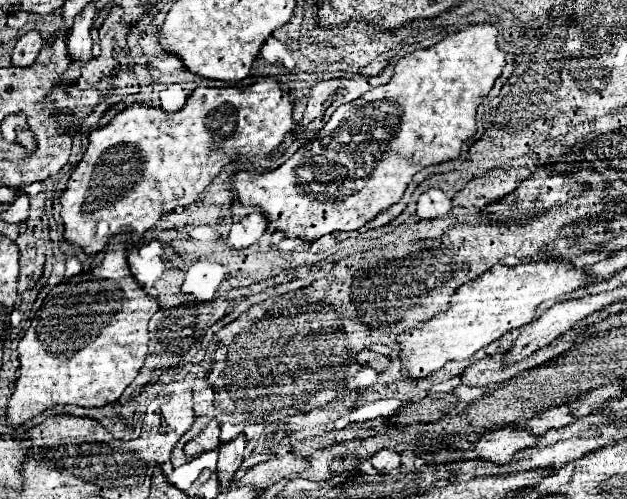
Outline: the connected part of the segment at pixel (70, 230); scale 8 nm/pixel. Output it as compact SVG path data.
M258 78L256 84L248 86L248 88L196 88L192 92L192 96L188 98L186 106L174 114L166 114L162 110L156 110L156 108L146 108L142 104L132 104L128 106L126 110L122 110L118 116L114 116L110 120L110 124L106 124L104 128L98 128L98 130L92 130L90 132L90 138L88 138L88 148L80 160L80 164L76 166L76 170L72 172L68 184L66 184L66 190L62 192L60 196L60 204L62 204L62 210L60 210L60 216L62 216L62 222L64 222L64 240L80 246L86 254L98 254L104 250L104 246L108 244L108 240L116 234L122 234L122 232L132 232L132 242L138 244L136 238L140 238L146 230L152 230L154 224L160 220L162 214L168 214L172 212L176 206L188 206L192 204L198 194L214 180L214 176L226 166L230 164L234 158L242 156L242 154L258 154L258 156L264 156L264 154L270 154L286 136L286 132L292 128L292 102L290 102L290 96L288 92L282 92L280 90L280 84L272 78Z

